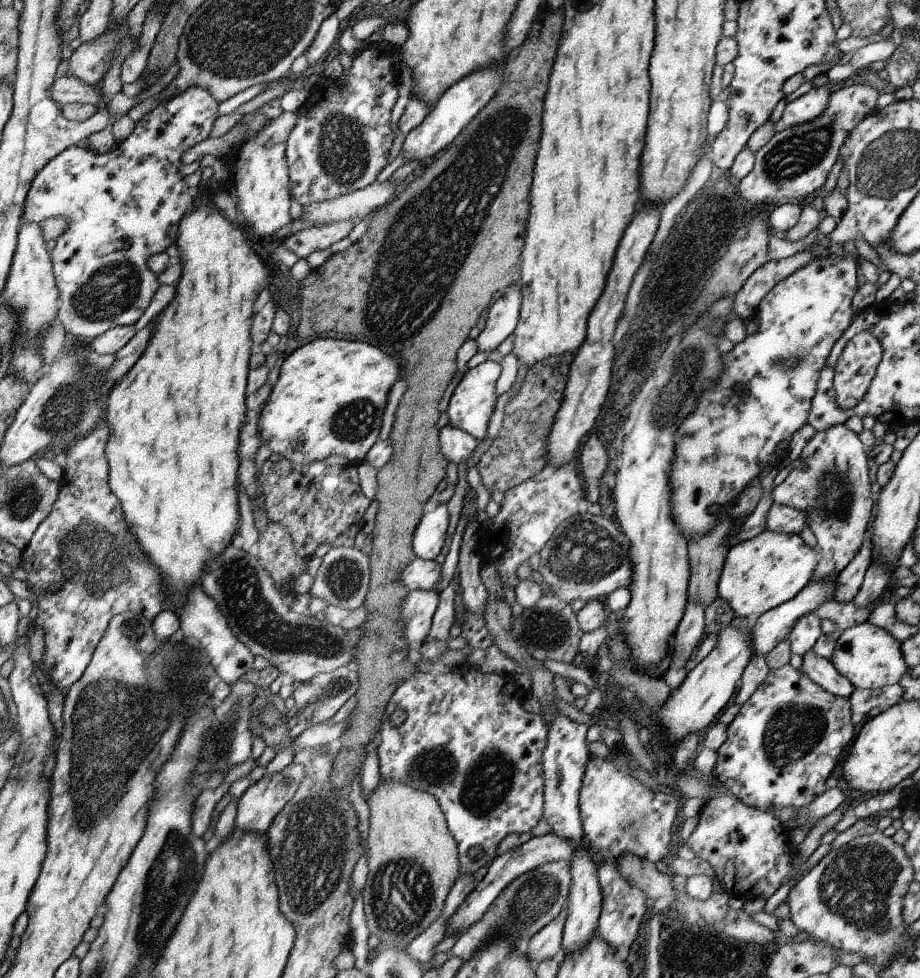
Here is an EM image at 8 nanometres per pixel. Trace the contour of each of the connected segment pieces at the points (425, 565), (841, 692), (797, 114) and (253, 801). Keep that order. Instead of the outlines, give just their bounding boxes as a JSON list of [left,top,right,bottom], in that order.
[[399,558,442,592],[801,650,853,698],[777,85,830,131],[235,762,306,834]]

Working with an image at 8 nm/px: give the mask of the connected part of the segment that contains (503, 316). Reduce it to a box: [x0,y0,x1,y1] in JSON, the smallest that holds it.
[475,279,522,353]

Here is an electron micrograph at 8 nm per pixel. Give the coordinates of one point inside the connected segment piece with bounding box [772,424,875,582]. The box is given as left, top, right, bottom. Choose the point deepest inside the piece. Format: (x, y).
(833, 488)

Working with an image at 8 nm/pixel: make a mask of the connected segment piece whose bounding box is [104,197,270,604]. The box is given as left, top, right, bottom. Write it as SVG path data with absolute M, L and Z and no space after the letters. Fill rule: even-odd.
M202 198L202 202L200 204L193 204L193 209L190 210L188 214L185 216L185 220L181 222L181 228L178 237L178 250L180 250L180 263L182 264L182 276L180 276L180 281L176 284L176 296L174 296L174 300L155 317L153 321L156 322L156 326L154 326L154 330L152 330L152 338L150 338L148 342L148 348L144 350L144 354L138 358L134 367L126 374L126 378L122 381L115 382L113 387L110 390L110 396L108 396L108 400L106 400L106 419L104 422L108 425L109 429L109 441L108 445L105 447L106 450L106 459L108 460L108 469L107 472L109 474L109 487L112 488L113 494L120 500L120 504L122 506L122 510L124 512L124 520L126 520L126 526L128 526L128 530L132 530L134 532L134 536L138 538L138 542L140 542L140 546L148 552L148 556L150 556L150 560L162 570L162 574L164 574L164 583L166 588L168 588L168 592L172 594L172 598L176 600L176 604L182 604L184 602L184 598L186 598L186 594L190 594L188 590L190 588L193 589L193 586L200 584L201 576L206 572L202 572L202 568L204 568L204 564L210 560L210 558L218 558L220 554L224 554L226 550L229 549L230 540L232 540L232 534L236 532L236 522L238 522L238 494L236 494L236 476L238 476L238 470L241 470L241 466L238 464L242 464L241 462L241 448L238 448L238 438L241 440L242 430L245 429L246 421L247 421L247 410L248 410L248 370L250 370L250 364L248 364L248 358L250 358L250 346L252 346L253 340L250 340L250 326L253 326L252 320L252 306L254 306L254 302L256 302L256 296L260 296L260 290L262 288L266 288L268 284L270 284L270 270L260 262L260 258L258 258L258 254L254 252L254 248L246 242L246 232L244 232L244 226L234 226L232 222L228 222L226 218L224 218L223 212L220 212L220 209L208 198Z

